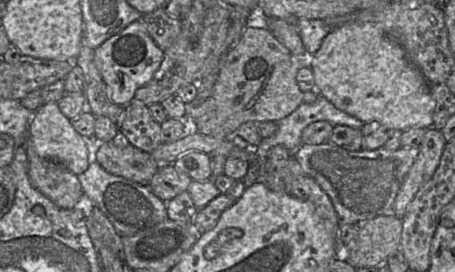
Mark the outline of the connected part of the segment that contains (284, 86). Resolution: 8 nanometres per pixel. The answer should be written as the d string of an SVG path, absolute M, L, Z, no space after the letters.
M247 26L237 45L222 59L211 95L198 106L186 104L189 129L217 139L226 139L235 136L235 131L247 121L278 122L303 102L304 92L297 84L296 75L300 68L307 65L307 53L293 54L268 28Z

